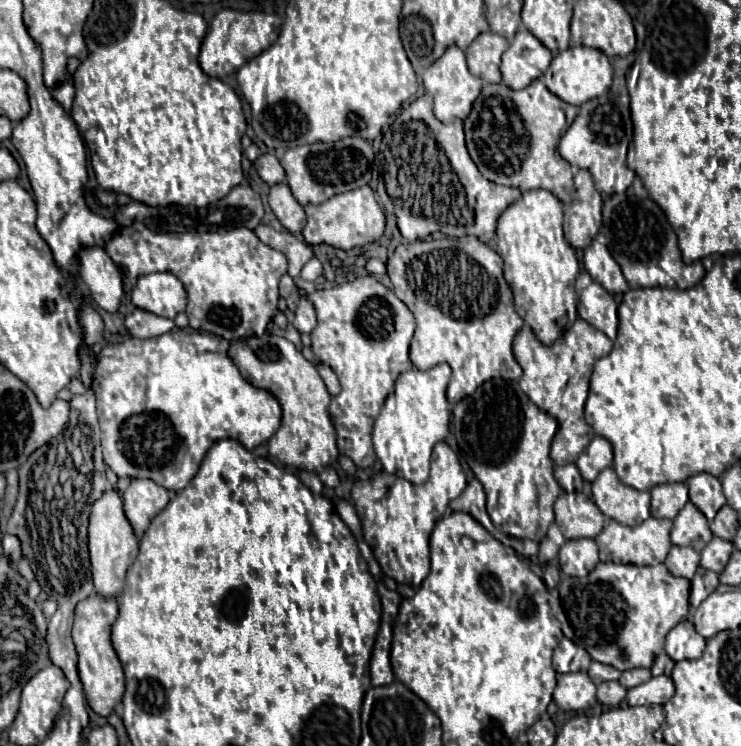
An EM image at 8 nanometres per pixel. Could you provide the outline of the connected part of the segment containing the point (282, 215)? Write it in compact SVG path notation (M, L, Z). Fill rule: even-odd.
M285 182L271 186L269 192L269 206L275 212L275 216L279 218L279 222L291 230L291 232L301 232L301 228L305 226L305 212L303 206L295 200L295 196L291 194L289 186Z

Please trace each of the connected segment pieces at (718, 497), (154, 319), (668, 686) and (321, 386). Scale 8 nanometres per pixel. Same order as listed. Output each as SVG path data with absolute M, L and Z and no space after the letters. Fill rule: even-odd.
M703 472L691 476L687 480L687 486L689 486L689 500L707 516L707 520L713 520L717 510L725 504L719 478Z
M133 310L127 318L125 318L125 326L129 330L131 336L137 338L153 338L153 336L163 336L167 334L175 324L169 318L145 312L145 310Z
M657 676L645 684L629 688L627 690L627 702L629 702L629 706L665 704L667 700L671 700L673 692L675 692L673 680L669 676Z
M251 336L245 342L231 344L229 350L243 378L255 388L269 390L283 408L279 430L269 440L269 452L277 464L297 470L315 470L333 464L339 456L335 424L329 414L331 394L317 368L283 336Z

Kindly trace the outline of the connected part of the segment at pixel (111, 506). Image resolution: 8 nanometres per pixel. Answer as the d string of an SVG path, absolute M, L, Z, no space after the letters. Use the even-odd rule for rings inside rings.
M111 488L109 492L105 492L105 496L101 496L99 500L93 502L91 514L89 514L91 572L93 572L95 590L101 596L117 598L123 592L125 572L133 564L137 552L139 552L139 540L137 540L137 536L133 532L133 526L129 524L129 520L125 516L121 494L115 488Z

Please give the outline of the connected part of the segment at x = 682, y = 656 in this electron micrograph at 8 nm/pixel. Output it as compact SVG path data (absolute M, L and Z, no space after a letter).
M691 620L679 622L665 640L665 652L675 660L691 660L699 658L705 650L705 638L699 636L693 628Z

